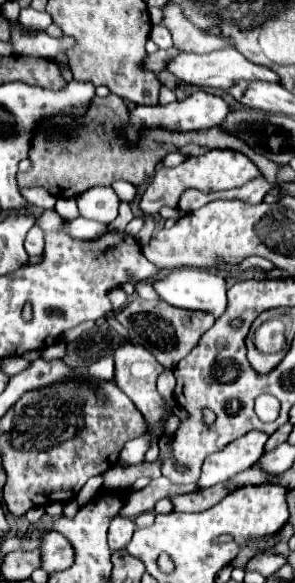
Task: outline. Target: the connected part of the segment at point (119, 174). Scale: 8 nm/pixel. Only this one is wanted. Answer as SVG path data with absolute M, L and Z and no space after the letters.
M109 94L105 98L95 96L95 100L91 100L91 108L87 108L77 122L69 116L51 116L51 120L43 120L43 124L35 128L35 140L31 140L31 170L19 172L19 186L43 186L57 198L75 198L87 188L109 186L115 180L127 180L139 186L155 172L155 164L169 152L199 156L213 148L231 148L251 156L261 174L269 182L275 180L275 162L255 154L247 144L243 144L243 140L219 128L209 128L203 132L169 132L169 128L147 128L147 132L143 132L143 140L139 140L139 148L123 148L123 140L115 136L115 124L123 124L123 120L127 120L127 112L129 108L125 102L119 96Z

